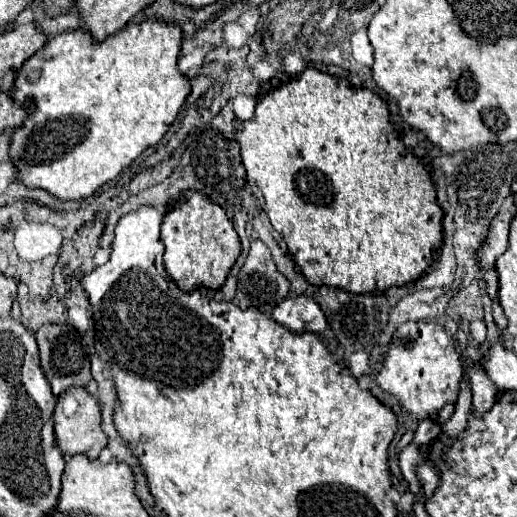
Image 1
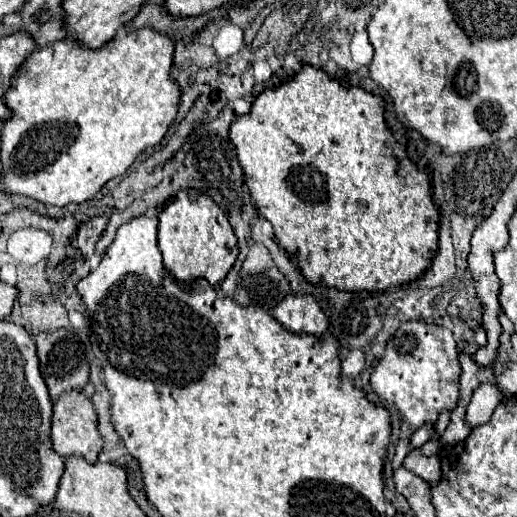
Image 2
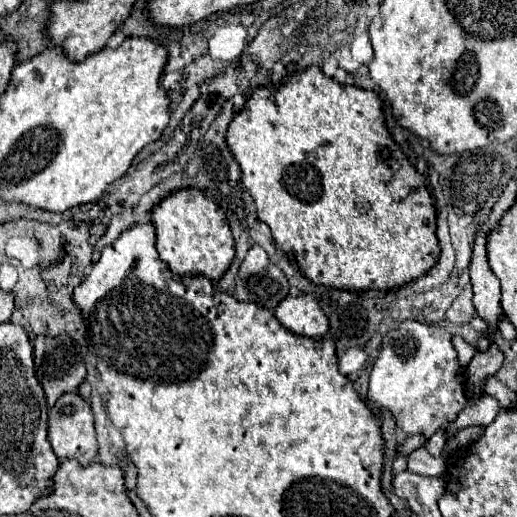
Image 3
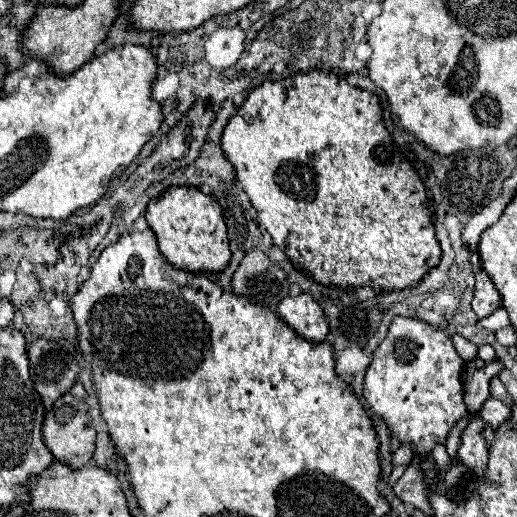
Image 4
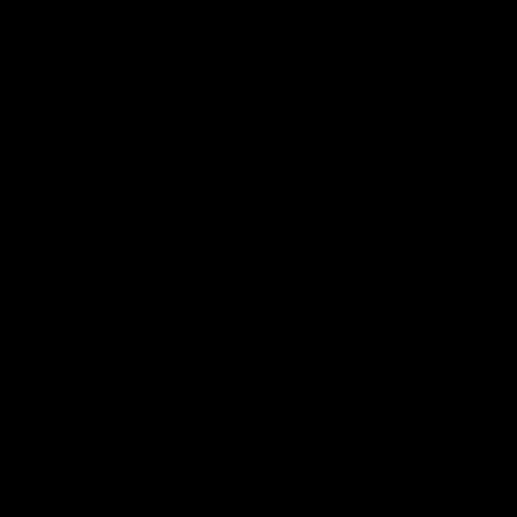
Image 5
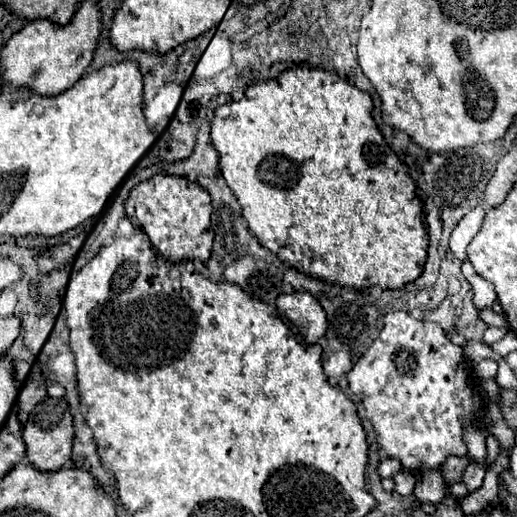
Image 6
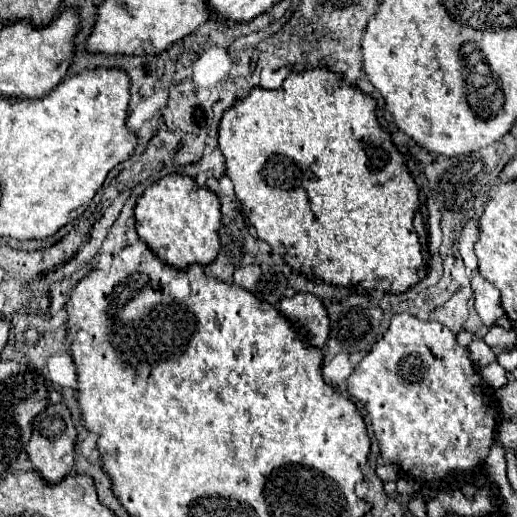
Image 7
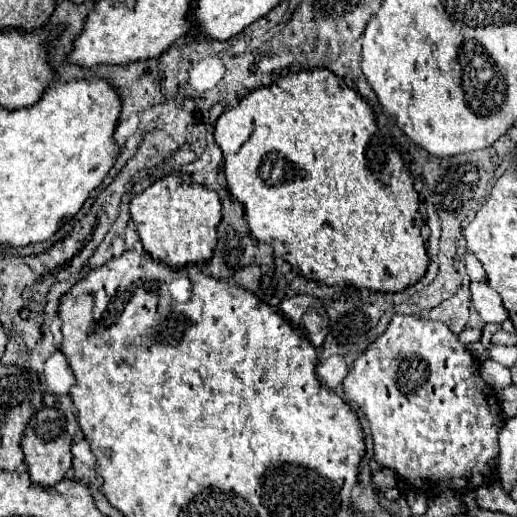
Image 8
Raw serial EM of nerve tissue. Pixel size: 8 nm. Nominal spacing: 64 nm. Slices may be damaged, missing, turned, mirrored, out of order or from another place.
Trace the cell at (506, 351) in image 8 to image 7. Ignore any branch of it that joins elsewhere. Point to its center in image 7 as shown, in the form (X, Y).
(511, 359)

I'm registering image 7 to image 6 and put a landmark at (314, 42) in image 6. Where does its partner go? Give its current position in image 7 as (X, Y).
(320, 45)

